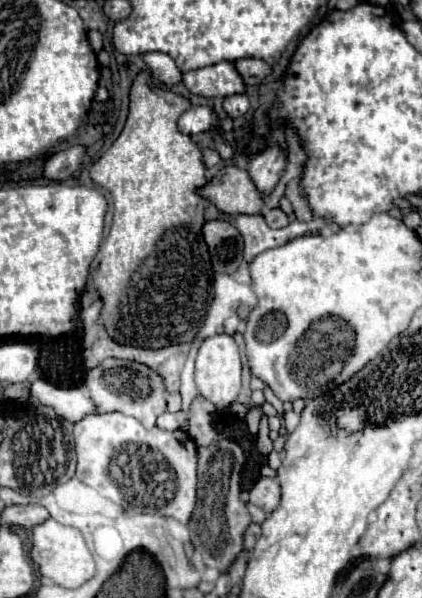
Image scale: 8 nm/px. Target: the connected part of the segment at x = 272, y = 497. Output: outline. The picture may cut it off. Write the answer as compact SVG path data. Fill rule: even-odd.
M260 478L250 490L250 502L260 506L266 514L276 510L280 504L280 484L274 478Z

